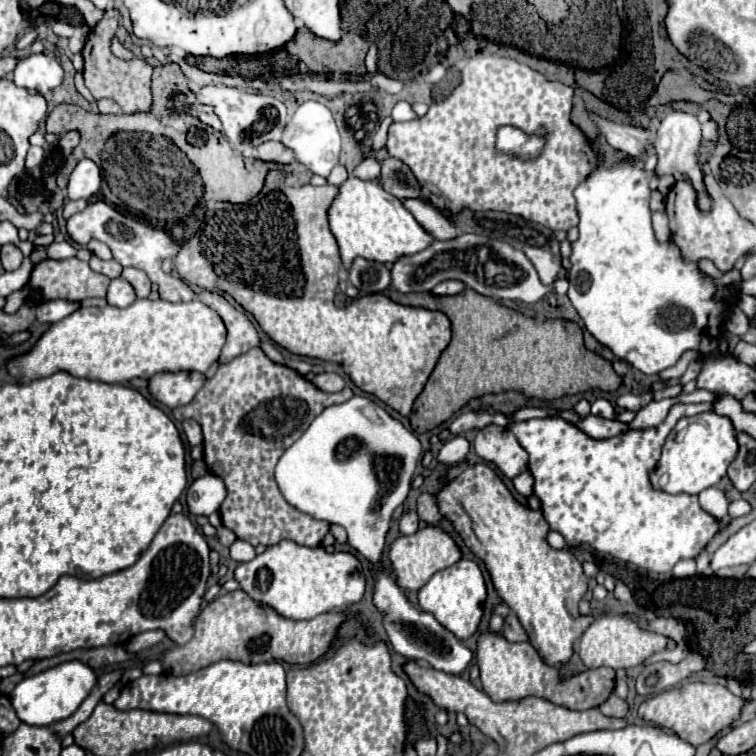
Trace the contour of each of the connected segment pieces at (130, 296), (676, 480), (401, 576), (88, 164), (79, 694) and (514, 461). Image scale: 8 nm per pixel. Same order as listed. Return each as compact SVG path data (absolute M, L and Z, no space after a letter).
M123 278L111 280L109 290L107 290L107 302L109 302L111 306L125 308L125 306L133 304L135 300L137 300L135 290L133 290L133 286L131 286L127 280L123 280Z
M715 412L681 418L663 444L659 464L649 474L651 486L667 494L699 494L701 490L715 486L725 476L727 466L735 460L735 454L737 438L729 418Z
M427 526L411 536L399 536L397 540L393 540L385 558L391 572L395 574L397 586L401 586L403 590L419 590L435 572L461 560L461 552L447 532L443 532L439 526Z
M89 158L81 160L69 176L69 184L67 184L69 200L81 200L81 198L89 200L99 188L101 188L99 166Z
M73 660L73 662L59 664L55 668L49 668L41 674L25 678L13 688L9 698L17 716L23 722L31 726L49 726L63 718L69 718L79 708L79 704L89 696L95 684L97 684L97 674L87 664Z
M487 426L475 436L475 452L485 462L495 464L507 478L527 470L527 452L515 442L515 436L501 426Z

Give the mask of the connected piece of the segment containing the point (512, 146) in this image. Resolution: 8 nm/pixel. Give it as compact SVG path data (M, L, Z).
M499 126L495 148L499 154L507 154L521 160L535 160L543 152L545 136L527 134L515 126Z

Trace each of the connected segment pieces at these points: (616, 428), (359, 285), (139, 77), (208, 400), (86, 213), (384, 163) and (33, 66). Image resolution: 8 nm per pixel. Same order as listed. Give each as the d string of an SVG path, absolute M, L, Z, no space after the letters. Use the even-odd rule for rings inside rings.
M571 410L561 412L561 418L575 424L579 430L583 430L589 438L595 438L595 440L607 440L607 438L613 438L613 436L619 436L629 428L627 424L615 422L615 420L605 420L605 418L595 418L595 416L587 416L587 418L581 420Z
M355 258L349 266L349 276L347 280L361 292L361 294L373 294L373 292L383 292L389 288L389 274L387 266L381 262L365 260L365 258Z
M103 16L103 20L91 30L87 44L83 48L85 58L85 86L93 94L95 100L111 98L121 106L123 114L135 114L135 112L147 112L151 108L151 72L153 68L139 58L133 60L119 60L111 52L111 40L115 38L117 20L109 20L117 16Z
M255 348L231 360L227 366L219 366L217 374L205 382L191 404L173 410L177 420L193 418L203 428L205 464L209 472L223 478L227 486L227 498L219 514L223 526L233 530L239 540L253 546L273 546L281 540L291 540L307 548L315 548L323 542L329 524L315 522L315 518L307 518L307 514L287 504L273 474L281 454L307 426L325 408L349 398L349 388L337 394L321 392L295 370L271 362L261 348Z
M93 202L89 204L83 212L77 212L75 216L71 216L67 220L67 234L73 242L85 246L91 238L97 238L101 242L105 242L111 252L113 252L113 258L121 264L121 266L133 266L133 268L139 268L143 270L151 282L155 282L159 286L159 294L163 300L169 300L169 302L187 302L187 300L193 300L195 294L193 290L177 276L173 274L165 274L161 270L161 256L169 256L169 248L179 248L179 244L169 236L169 232L165 232L163 228L153 228L141 220L135 220L135 218L129 218L129 216L123 216L121 212L117 212L115 208L111 208L109 204L105 202Z
M379 148L379 150L365 150L363 158L375 158L381 166L381 176L377 178L377 184L383 186L389 194L393 194L399 200L407 200L407 198L417 198L421 202L427 202L427 196L421 194L421 184L417 182L417 178L413 176L411 168L405 166L401 160L393 158L387 148Z
M33 54L15 68L15 84L27 90L47 94L63 84L63 68L49 54Z

